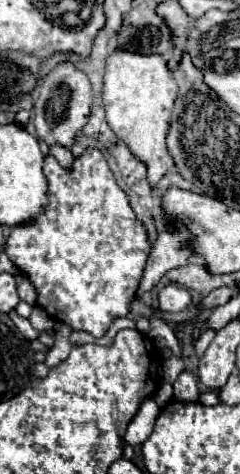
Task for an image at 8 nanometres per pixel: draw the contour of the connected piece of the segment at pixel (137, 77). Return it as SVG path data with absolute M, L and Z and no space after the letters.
M114 51L106 61L104 73L104 109L110 129L122 139L130 153L146 163L148 181L152 187L174 167L174 161L166 147L166 133L170 129L170 113L178 85L172 79L172 73L166 67L162 55L138 55L128 51Z

